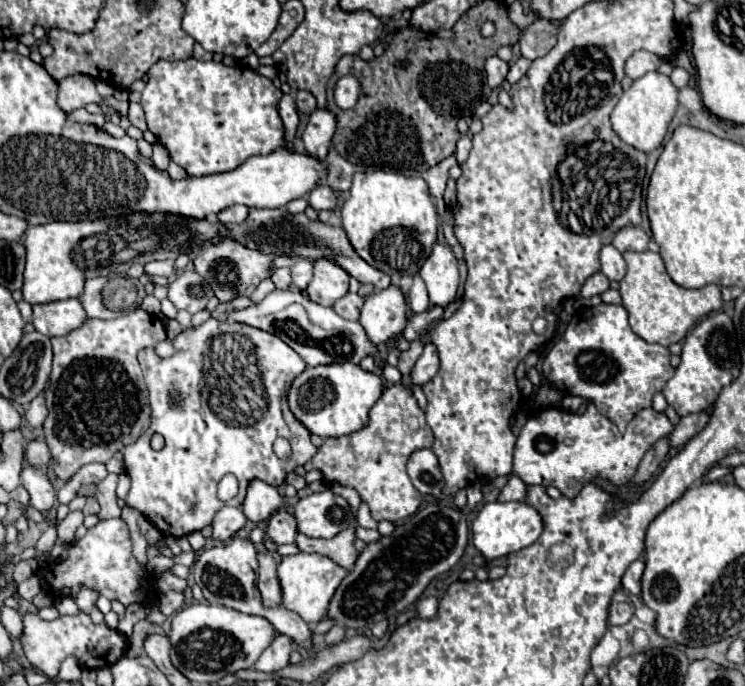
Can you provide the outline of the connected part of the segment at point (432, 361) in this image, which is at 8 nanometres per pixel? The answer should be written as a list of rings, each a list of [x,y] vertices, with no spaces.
[[[428,342],[428,344],[424,344],[424,352],[412,370],[412,382],[418,386],[424,386],[428,380],[432,380],[436,376],[438,368],[440,368],[438,350],[432,342]]]

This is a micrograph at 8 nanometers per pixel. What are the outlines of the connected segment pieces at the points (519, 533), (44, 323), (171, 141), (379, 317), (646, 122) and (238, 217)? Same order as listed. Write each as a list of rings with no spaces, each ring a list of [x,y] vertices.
[[[524,502],[484,504],[472,522],[472,542],[486,562],[496,560],[500,556],[508,556],[510,552],[516,552],[516,550],[522,550],[524,546],[534,544],[540,534],[542,534],[542,518],[534,508],[530,508]]]
[[[78,298],[58,300],[50,304],[36,304],[34,306],[34,328],[48,336],[66,336],[68,332],[80,328],[86,322],[86,312]]]
[[[196,58],[166,62],[158,60],[148,70],[148,82],[142,90],[142,108],[146,112],[148,130],[162,142],[170,158],[186,168],[190,176],[210,176],[222,174],[238,168],[246,158],[256,154],[270,154],[286,144],[284,124],[278,114],[278,102],[282,92],[272,84],[272,80],[260,76],[250,68],[224,66],[222,62],[204,62]]]
[[[390,284],[384,290],[376,290],[364,302],[360,324],[374,344],[384,344],[404,332],[408,324],[408,306],[400,286]]]
[[[648,72],[642,78],[634,80],[634,84],[622,94],[610,120],[614,130],[622,140],[626,140],[626,144],[648,154],[662,144],[676,108],[678,108],[678,88],[672,84],[670,76],[660,72]]]
[[[230,206],[230,208],[224,208],[222,212],[218,212],[218,220],[222,222],[234,222],[234,224],[240,224],[242,220],[246,220],[246,212],[248,208],[246,206]]]

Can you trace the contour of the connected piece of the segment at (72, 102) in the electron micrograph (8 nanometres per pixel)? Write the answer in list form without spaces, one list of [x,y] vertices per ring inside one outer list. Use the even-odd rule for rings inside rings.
[[[76,74],[68,76],[58,82],[58,106],[64,112],[72,112],[76,108],[84,108],[86,104],[106,105],[112,107],[120,115],[126,115],[129,109],[129,101],[119,101],[114,96],[103,98],[96,92],[96,80],[92,76]]]

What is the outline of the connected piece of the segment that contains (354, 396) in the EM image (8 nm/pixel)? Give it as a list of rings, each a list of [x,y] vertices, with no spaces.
[[[336,362],[316,368],[306,368],[292,384],[288,392],[288,404],[292,414],[310,430],[322,438],[344,436],[366,426],[368,412],[382,394],[382,380],[364,372],[360,366],[350,362]]]

